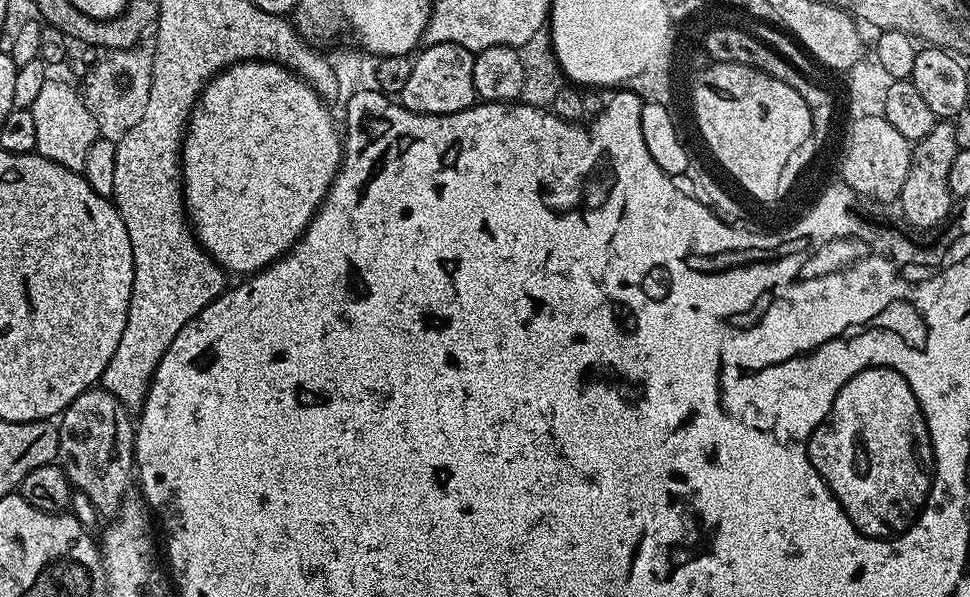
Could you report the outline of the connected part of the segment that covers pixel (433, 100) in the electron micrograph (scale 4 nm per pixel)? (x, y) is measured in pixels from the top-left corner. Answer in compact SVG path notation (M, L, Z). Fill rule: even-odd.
M438 42L421 47L415 53L410 79L399 94L399 103L406 110L431 116L454 114L472 107L478 100L474 90L475 61L474 53L454 42Z

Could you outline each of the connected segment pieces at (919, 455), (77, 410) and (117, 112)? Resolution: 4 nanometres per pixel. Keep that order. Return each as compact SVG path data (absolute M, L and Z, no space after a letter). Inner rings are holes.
M867 368L858 374L854 374L854 378L850 378L850 382L846 382L846 386L834 398L826 418L822 418L822 422L812 432L810 455L812 465L819 470L821 478L826 482L826 486L832 491L836 501L844 506L844 512L850 518L850 522L863 536L870 536L874 540L890 540L893 536L902 535L912 525L914 519L912 503L917 500L917 505L922 506L928 501L934 475L934 457L932 455L930 430L926 426L926 418L922 414L922 406L912 397L910 382L906 382L906 378L902 378L902 374L898 374L898 370L893 368Z
M93 386L87 392L78 394L78 398L74 398L74 402L70 402L70 406L58 417L58 463L73 489L86 494L104 518L115 517L129 495L128 487L134 484L134 420L128 416L131 416L129 409L118 402L114 394L102 386Z
M143 47L104 50L88 68L84 76L82 97L86 109L93 115L101 137L118 141L146 114L146 102L150 102L152 81L152 56L143 52Z

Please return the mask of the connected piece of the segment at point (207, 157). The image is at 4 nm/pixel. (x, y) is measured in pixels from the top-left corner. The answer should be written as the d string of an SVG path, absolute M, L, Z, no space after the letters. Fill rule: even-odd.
M244 60L241 64L231 64L228 68L223 69L220 75L213 76L204 86L203 92L200 93L199 100L196 101L196 107L193 108L191 116L188 118L188 127L184 133L184 146L182 149L182 183L184 186L184 206L186 215L190 221L190 227L197 240L200 241L201 248L224 269L225 273L232 274L232 272L244 272L240 274L251 274L260 271L261 268L267 268L268 265L279 260L281 256L291 250L296 243L300 241L300 235L308 228L309 222L315 216L316 211L319 210L321 202L326 198L326 194L330 190L330 186L334 182L336 172L340 169L340 162L344 158L344 141L341 133L336 133L336 124L332 121L332 116L328 113L329 105L320 99L320 95L315 92L308 83L307 79L296 75L291 68L284 67L283 64L273 64L270 60Z

